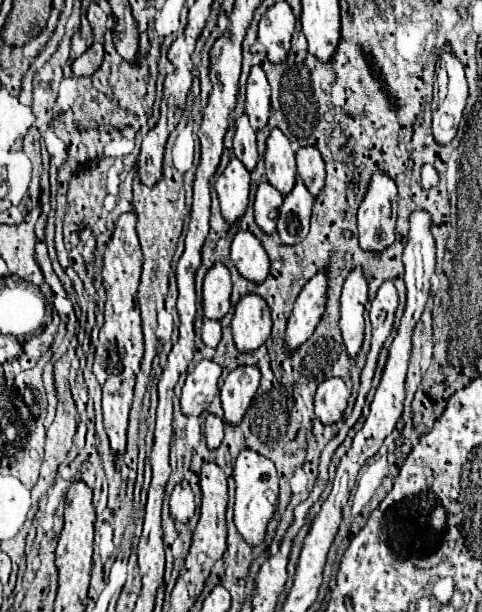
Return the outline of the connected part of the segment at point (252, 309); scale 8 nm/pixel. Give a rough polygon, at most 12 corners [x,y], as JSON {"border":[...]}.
{"border":[[243,294],[233,314],[241,352],[271,334],[271,310],[259,294]]}

